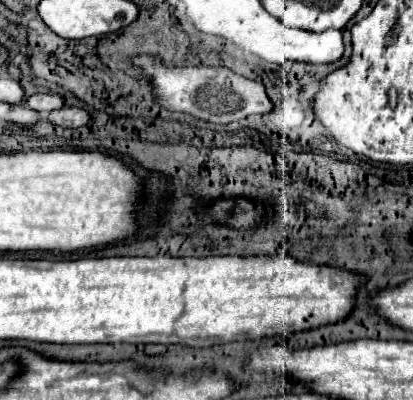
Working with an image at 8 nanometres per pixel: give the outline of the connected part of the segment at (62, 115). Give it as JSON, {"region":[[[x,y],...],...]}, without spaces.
{"region":[[[60,108],[48,114],[48,120],[62,128],[78,128],[88,122],[88,112],[82,108]]]}

